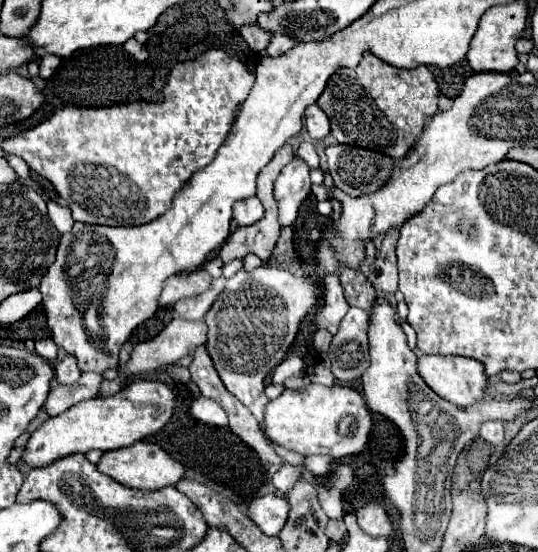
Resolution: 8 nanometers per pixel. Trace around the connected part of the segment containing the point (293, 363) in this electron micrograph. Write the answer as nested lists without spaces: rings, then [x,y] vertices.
[[[289,355],[289,357],[285,357],[285,361],[273,371],[273,375],[271,375],[271,383],[273,383],[273,385],[283,385],[283,381],[285,381],[287,377],[301,373],[301,371],[303,371],[303,365],[305,365],[303,359],[299,361],[297,355]]]

